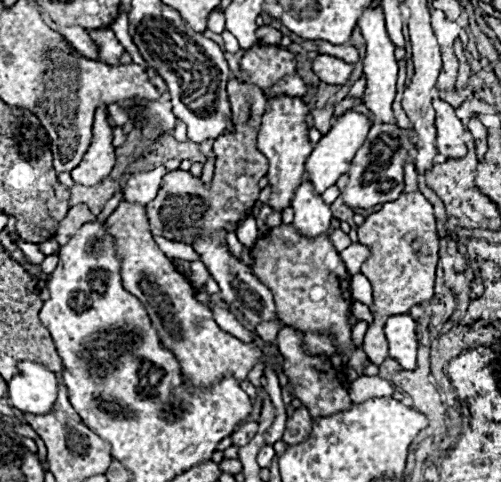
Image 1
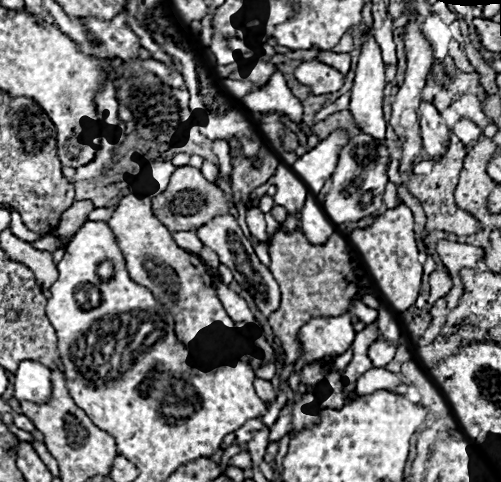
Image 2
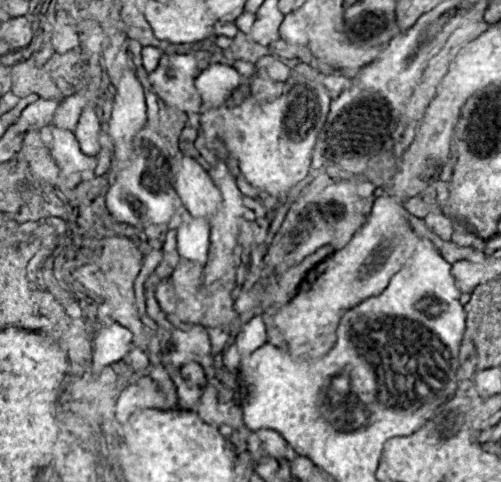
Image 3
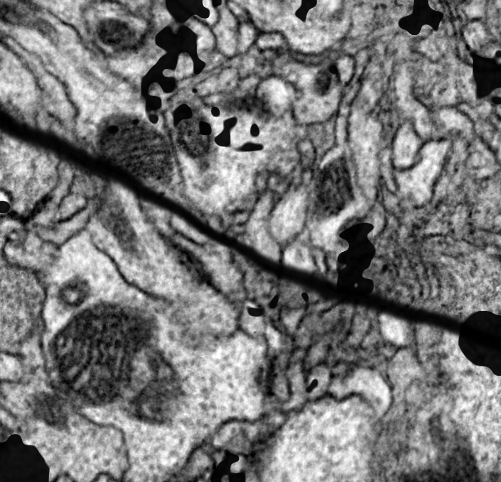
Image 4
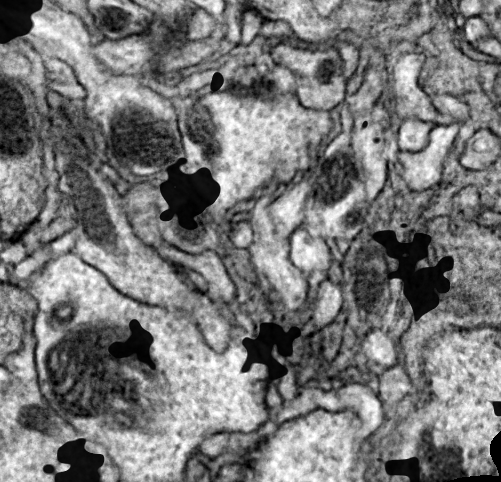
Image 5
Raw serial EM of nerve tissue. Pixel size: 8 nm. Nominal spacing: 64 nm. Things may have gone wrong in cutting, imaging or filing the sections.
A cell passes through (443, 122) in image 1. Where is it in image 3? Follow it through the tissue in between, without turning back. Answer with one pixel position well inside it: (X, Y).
(67, 117)

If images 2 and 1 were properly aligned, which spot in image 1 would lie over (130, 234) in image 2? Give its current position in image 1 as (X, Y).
(119, 242)

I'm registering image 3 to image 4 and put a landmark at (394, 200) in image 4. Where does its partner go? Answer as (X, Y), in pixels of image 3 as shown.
(97, 183)

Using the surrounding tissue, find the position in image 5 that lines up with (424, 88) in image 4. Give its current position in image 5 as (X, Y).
(428, 80)

